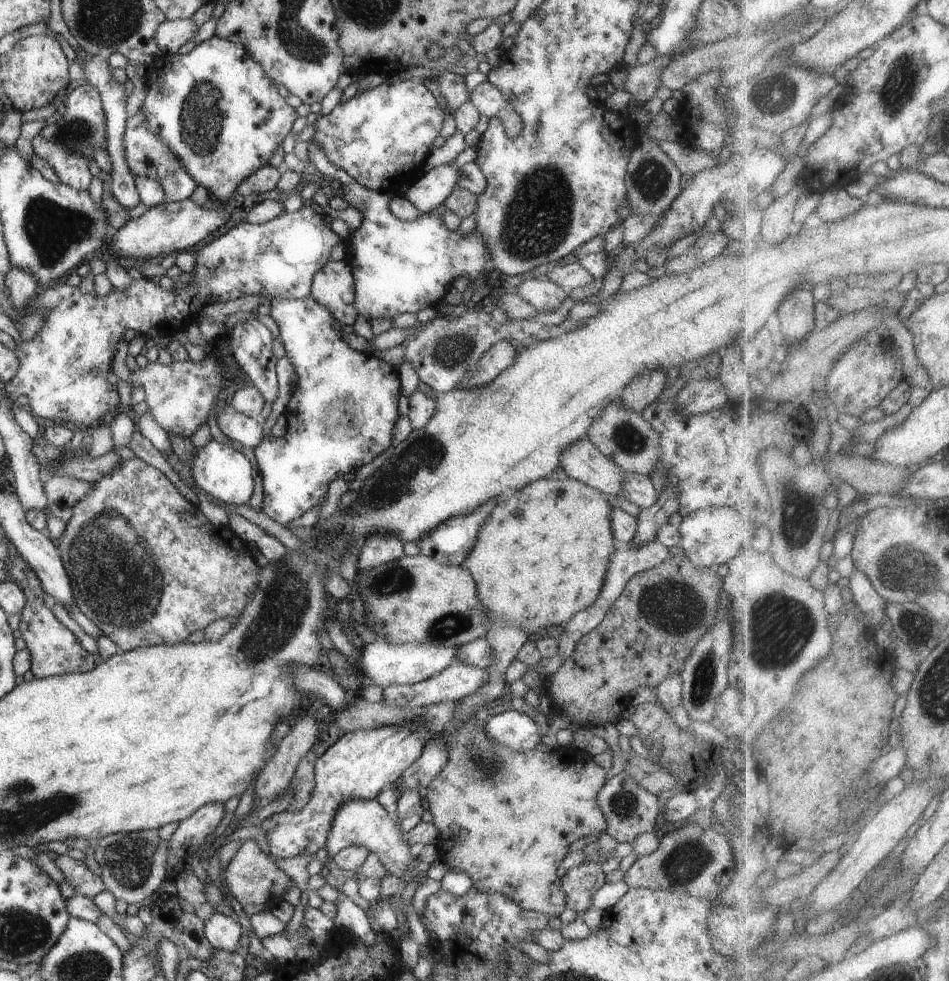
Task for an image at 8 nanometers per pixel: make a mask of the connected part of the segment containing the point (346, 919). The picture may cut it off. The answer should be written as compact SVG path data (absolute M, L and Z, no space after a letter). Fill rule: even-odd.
M341 888L339 891L337 905L337 916L333 920L336 928L345 932L354 934L356 938L362 939L367 946L370 946L375 941L376 929L367 918L368 913L365 907L361 907L352 901Z

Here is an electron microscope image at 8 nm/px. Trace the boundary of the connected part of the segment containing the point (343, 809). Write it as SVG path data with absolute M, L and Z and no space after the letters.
M350 799L340 805L337 815L334 815L321 856L336 856L343 848L350 845L366 847L371 853L375 852L379 856L379 860L387 868L389 874L403 877L409 884L418 873L426 873L429 866L420 860L414 863L414 856L410 851L411 846L404 844L402 835L403 833L397 828L395 815L388 813L378 800Z

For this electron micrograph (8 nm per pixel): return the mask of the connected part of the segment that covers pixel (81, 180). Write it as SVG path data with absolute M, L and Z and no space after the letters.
M40 134L31 141L34 155L51 164L60 183L78 190L88 190L93 176L86 157L73 153L62 143L46 140Z

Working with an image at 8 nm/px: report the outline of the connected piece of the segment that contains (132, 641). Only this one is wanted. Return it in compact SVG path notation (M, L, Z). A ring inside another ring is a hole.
M139 457L121 458L118 464L106 474L92 482L90 492L73 506L73 514L67 522L66 529L58 539L58 550L73 590L73 600L80 610L88 617L104 636L108 636L117 644L120 652L131 651L138 647L152 645L177 645L186 642L196 630L204 630L214 620L227 618L234 626L239 620L247 602L257 589L259 567L248 545L244 543L228 526L218 526L212 523L200 509L186 499L178 488L159 469L142 461Z

